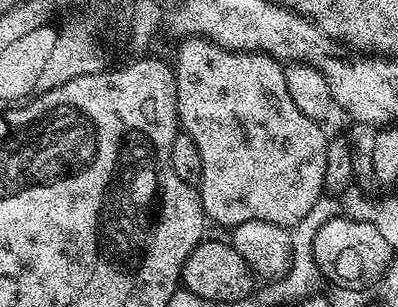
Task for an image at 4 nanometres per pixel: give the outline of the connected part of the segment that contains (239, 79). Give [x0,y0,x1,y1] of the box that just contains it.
[174,36,330,230]

